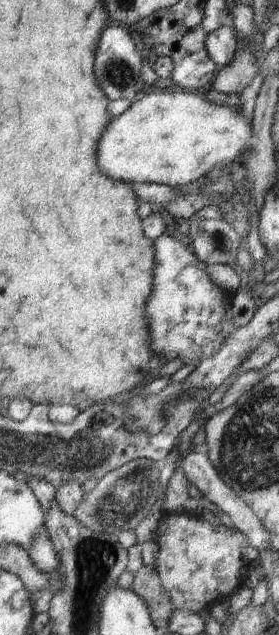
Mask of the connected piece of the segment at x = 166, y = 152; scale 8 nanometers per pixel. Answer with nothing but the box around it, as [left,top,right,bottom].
[99,91,252,189]

